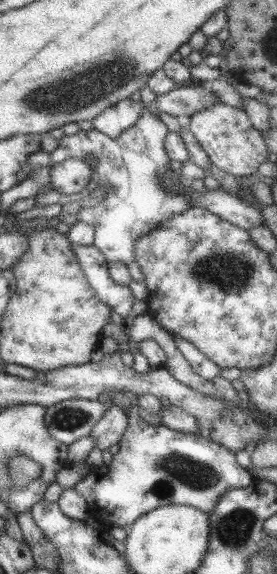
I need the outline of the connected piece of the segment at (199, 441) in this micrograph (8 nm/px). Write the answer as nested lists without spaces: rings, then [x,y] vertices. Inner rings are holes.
[[[128,389],[113,391],[112,403],[122,406],[129,416],[128,428],[118,443],[120,449],[113,455],[110,465],[107,467],[104,465],[101,470],[89,469],[87,477],[72,487],[86,498],[90,516],[101,523],[106,522],[113,526],[123,527],[127,533],[130,533],[134,522],[139,517],[162,505],[190,505],[200,511],[211,513],[226,490],[243,489],[255,479],[251,470],[244,469],[237,461],[235,453],[223,445],[202,437],[200,434],[186,434],[174,429],[170,431],[163,424],[156,427],[144,421],[139,415],[138,397],[138,393],[132,393]]]

